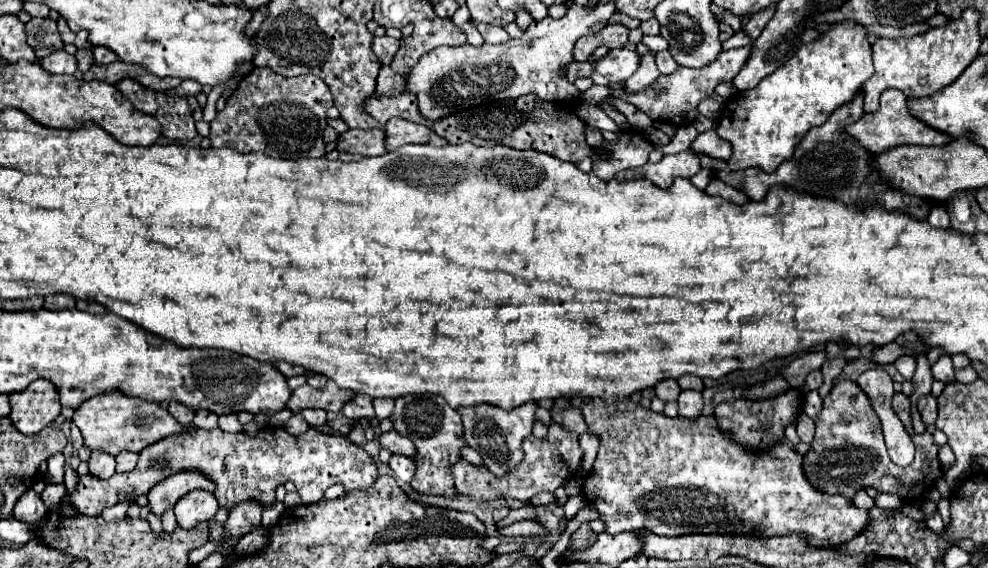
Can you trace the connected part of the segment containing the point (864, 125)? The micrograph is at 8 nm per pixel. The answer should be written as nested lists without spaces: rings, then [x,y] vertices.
[[[886,89],[880,97],[880,109],[874,113],[864,113],[856,123],[848,125],[846,133],[850,137],[854,137],[864,149],[868,149],[870,153],[884,153],[890,147],[902,145],[902,143],[912,143],[912,145],[944,145],[948,141],[952,141],[948,135],[930,129],[926,123],[918,121],[916,117],[912,117],[908,113],[906,107],[906,95],[896,91],[896,89]]]

